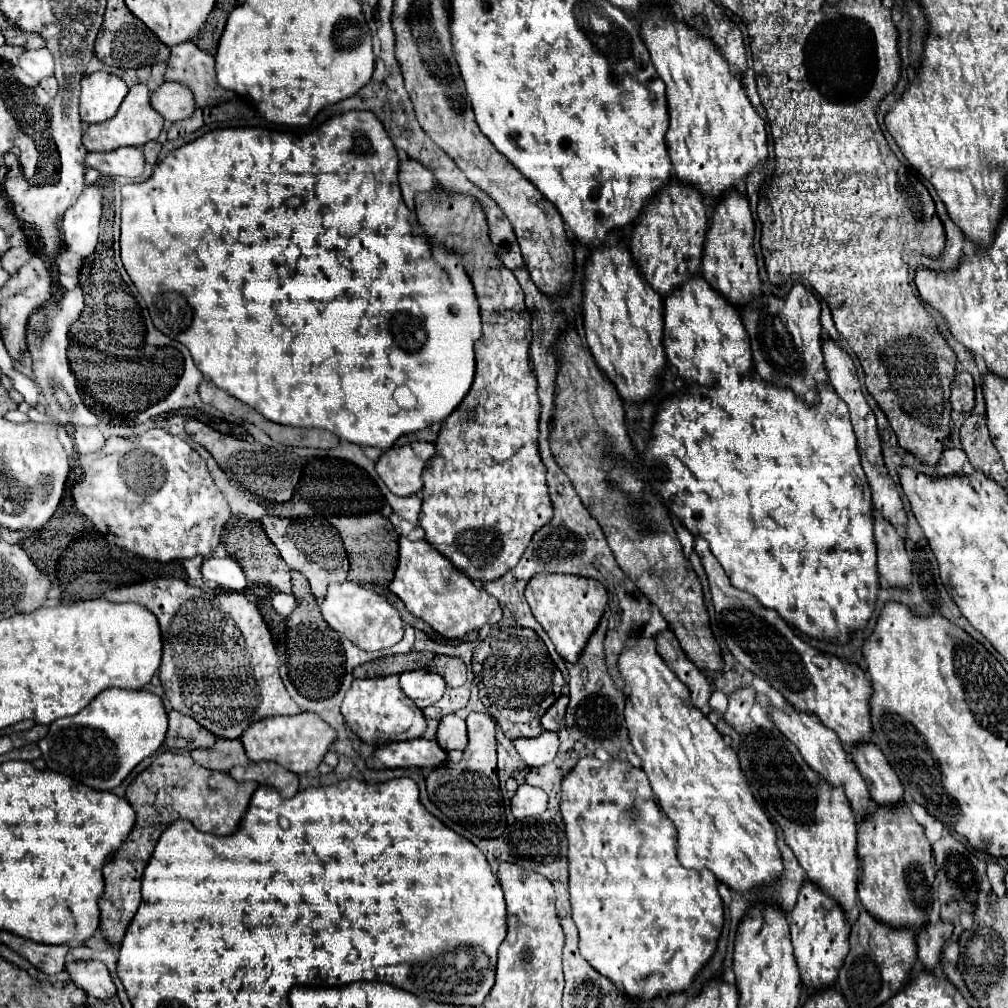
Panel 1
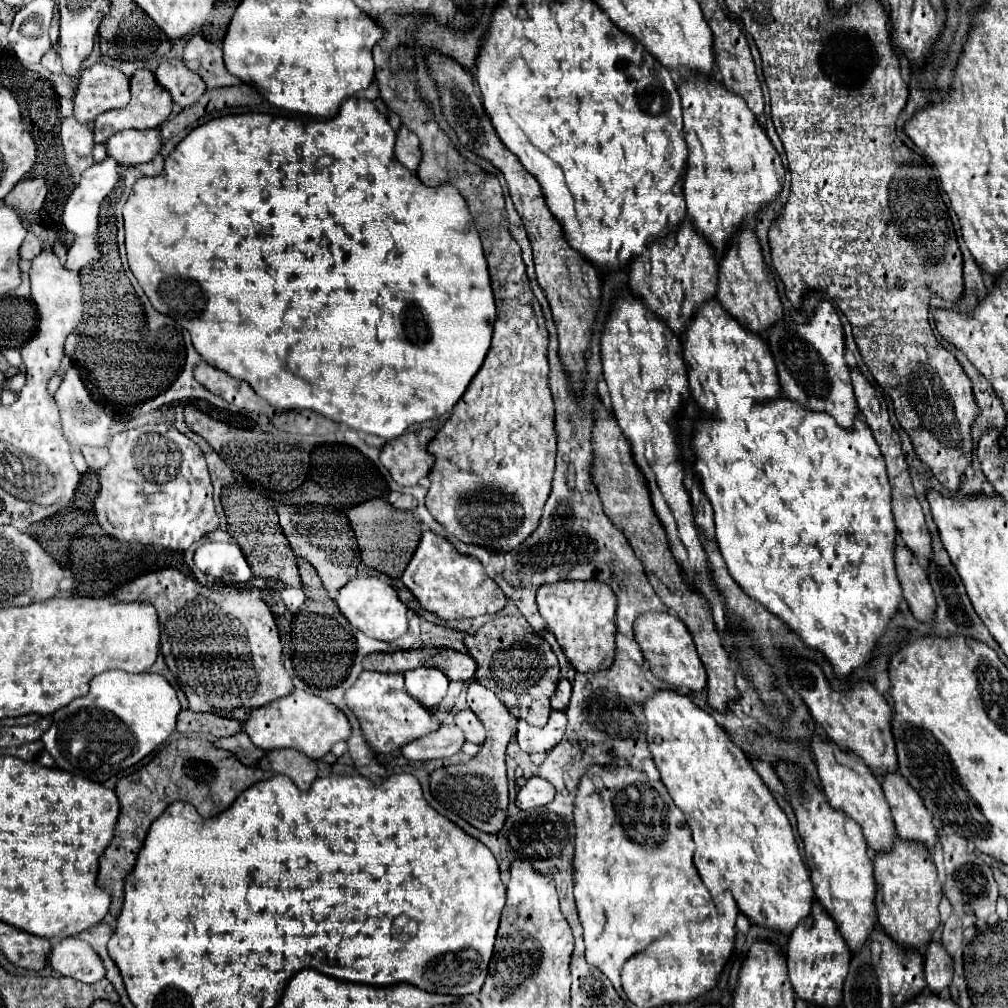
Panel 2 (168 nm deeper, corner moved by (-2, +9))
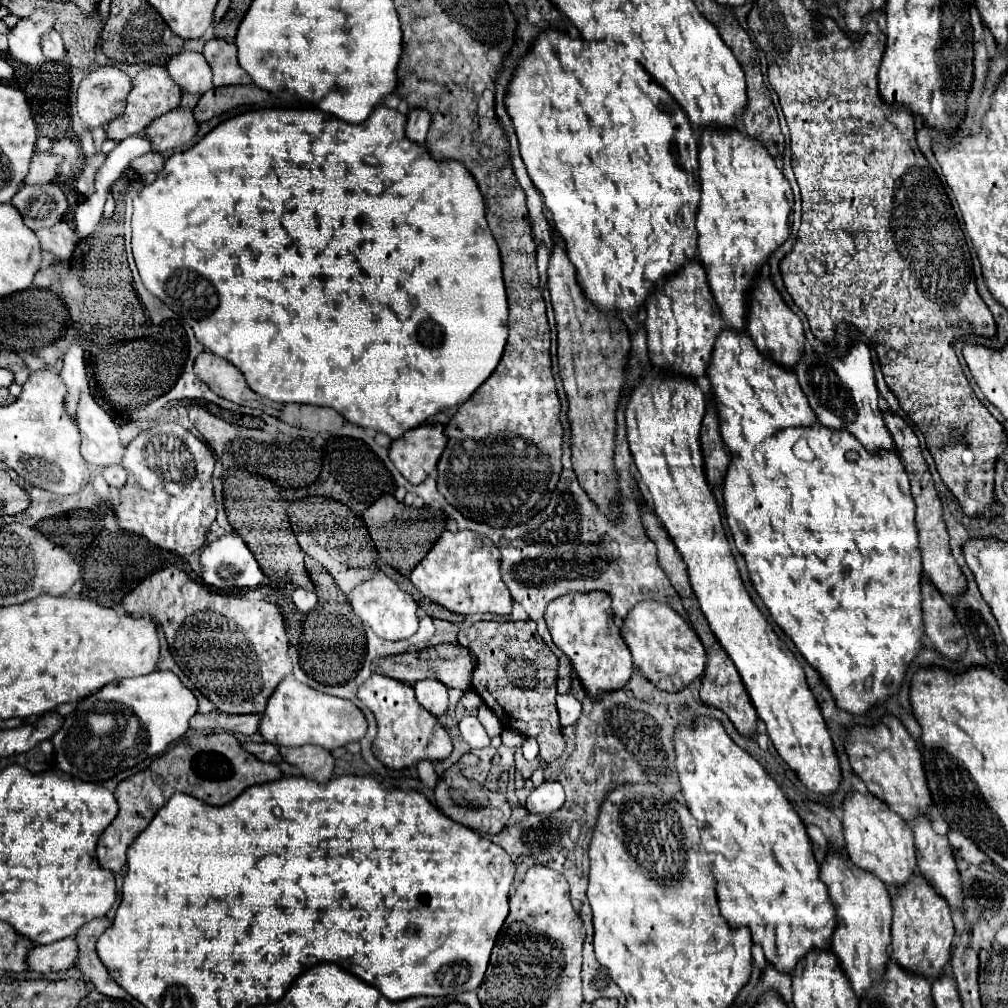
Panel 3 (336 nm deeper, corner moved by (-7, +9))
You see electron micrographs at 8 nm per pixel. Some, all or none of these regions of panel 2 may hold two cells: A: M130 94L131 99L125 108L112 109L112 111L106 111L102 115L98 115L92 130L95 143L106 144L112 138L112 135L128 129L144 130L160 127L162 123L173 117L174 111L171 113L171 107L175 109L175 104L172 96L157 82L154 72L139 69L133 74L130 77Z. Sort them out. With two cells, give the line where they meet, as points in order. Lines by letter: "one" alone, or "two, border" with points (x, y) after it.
A: one

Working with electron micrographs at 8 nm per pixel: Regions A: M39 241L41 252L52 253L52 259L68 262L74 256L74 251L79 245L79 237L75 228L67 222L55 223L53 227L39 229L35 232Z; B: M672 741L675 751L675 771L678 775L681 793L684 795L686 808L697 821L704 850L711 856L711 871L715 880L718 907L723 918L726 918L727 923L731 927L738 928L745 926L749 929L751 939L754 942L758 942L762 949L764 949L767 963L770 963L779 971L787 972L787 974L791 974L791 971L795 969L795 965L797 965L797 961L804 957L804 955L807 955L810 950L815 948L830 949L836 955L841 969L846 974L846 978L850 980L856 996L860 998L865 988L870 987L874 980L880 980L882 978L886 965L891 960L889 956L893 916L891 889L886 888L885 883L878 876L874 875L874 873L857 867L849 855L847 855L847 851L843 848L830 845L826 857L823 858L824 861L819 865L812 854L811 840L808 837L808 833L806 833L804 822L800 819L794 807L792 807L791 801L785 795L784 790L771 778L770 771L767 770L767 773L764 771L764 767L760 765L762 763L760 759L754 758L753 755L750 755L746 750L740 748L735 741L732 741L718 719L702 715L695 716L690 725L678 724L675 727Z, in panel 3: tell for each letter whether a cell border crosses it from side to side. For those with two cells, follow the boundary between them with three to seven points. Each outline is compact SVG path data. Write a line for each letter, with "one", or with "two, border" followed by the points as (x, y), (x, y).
A: one
B: two, border (819, 865), (818, 876), (827, 886), (834, 907), (830, 948)

